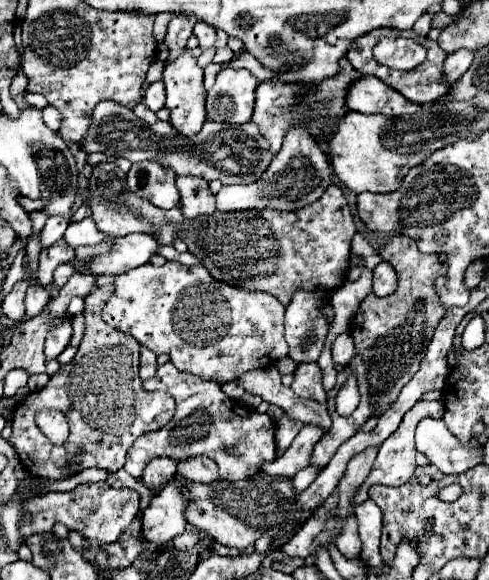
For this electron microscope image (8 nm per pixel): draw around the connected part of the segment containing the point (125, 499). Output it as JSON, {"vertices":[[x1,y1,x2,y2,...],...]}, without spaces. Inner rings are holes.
{"vertices":[[88,483,80,485,70,493,46,493,24,501,22,525,18,527,24,537,30,533,52,531,56,521,64,523,68,529,78,531,86,539,98,539,104,543,116,541,118,535,140,511,140,495,132,489,114,489,108,483]]}

